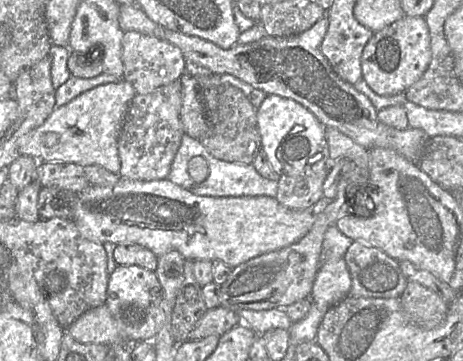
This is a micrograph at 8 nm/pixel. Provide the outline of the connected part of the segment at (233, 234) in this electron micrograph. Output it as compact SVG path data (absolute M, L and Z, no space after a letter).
M120 177L113 186L88 185L77 193L73 221L80 234L94 242L136 243L151 250L157 257L177 250L185 259L221 260L234 268L259 255L276 251L298 242L311 229L316 216L311 209L293 210L281 205L275 197L200 196L169 179L133 180Z

